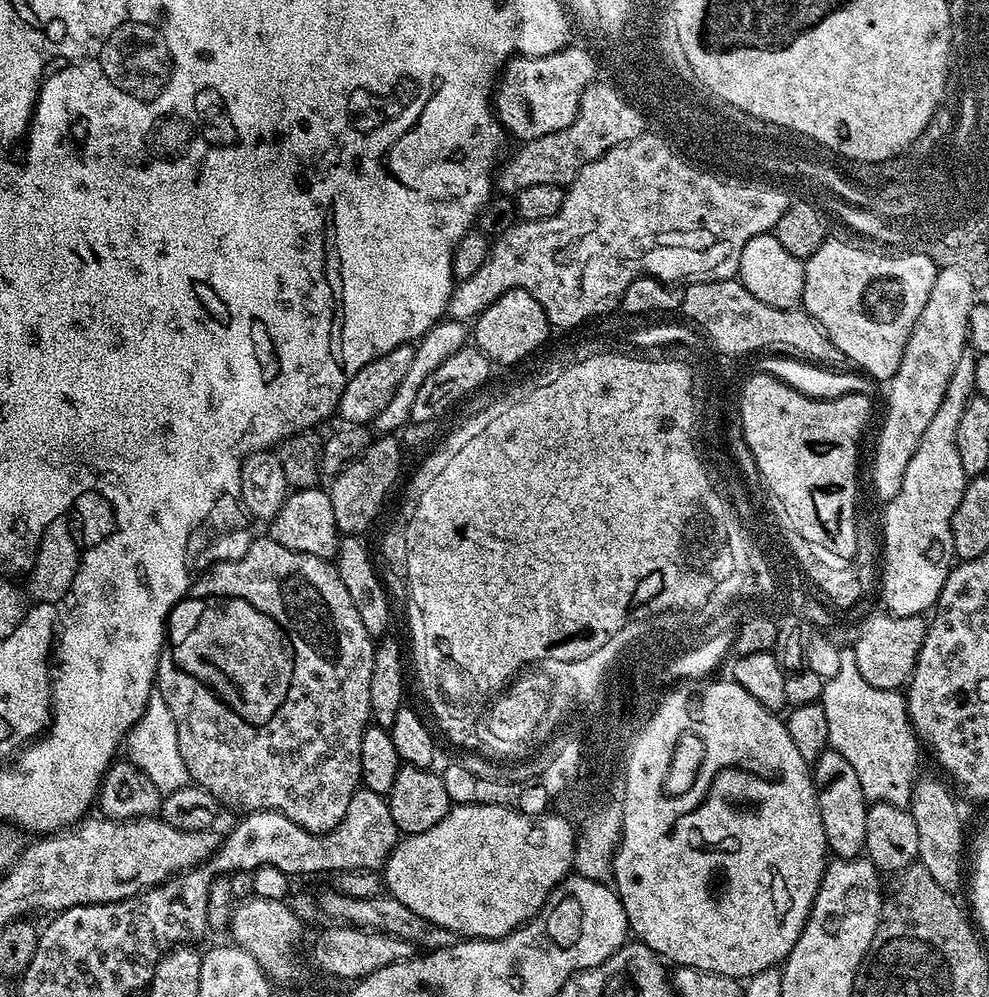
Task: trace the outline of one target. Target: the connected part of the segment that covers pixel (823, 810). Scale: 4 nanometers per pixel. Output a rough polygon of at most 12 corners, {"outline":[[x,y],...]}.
{"outline":[[831,746],[810,771],[828,852],[863,857],[870,801]]}

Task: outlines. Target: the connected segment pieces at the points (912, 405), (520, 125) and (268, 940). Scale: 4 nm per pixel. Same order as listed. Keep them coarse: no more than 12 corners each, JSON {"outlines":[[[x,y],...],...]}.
{"outlines":[[[949,268],[887,381],[872,484],[898,494],[968,344],[968,275]],[[565,46],[516,56],[494,115],[517,141],[554,134],[597,79],[597,57]],[[249,895],[232,910],[235,947],[273,981],[296,972],[291,903]]]}

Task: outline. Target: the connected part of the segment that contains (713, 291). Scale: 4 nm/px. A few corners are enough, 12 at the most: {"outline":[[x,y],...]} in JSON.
{"outline":[[736,278],[689,283],[682,312],[713,349],[789,348],[845,363],[803,307],[766,306]]}

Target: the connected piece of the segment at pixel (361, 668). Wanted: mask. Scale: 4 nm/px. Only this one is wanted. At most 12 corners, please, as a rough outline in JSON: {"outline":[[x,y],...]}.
{"outline":[[253,539],[246,704],[161,655],[197,785],[326,834],[362,784],[377,645],[335,563]]}

